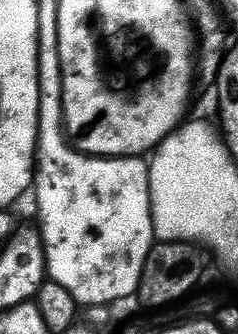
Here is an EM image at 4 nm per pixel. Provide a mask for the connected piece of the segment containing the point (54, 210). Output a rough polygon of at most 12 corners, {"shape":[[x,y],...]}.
{"shape":[[41,59],[35,194],[46,273],[87,308],[140,291],[150,163],[74,148]]}

